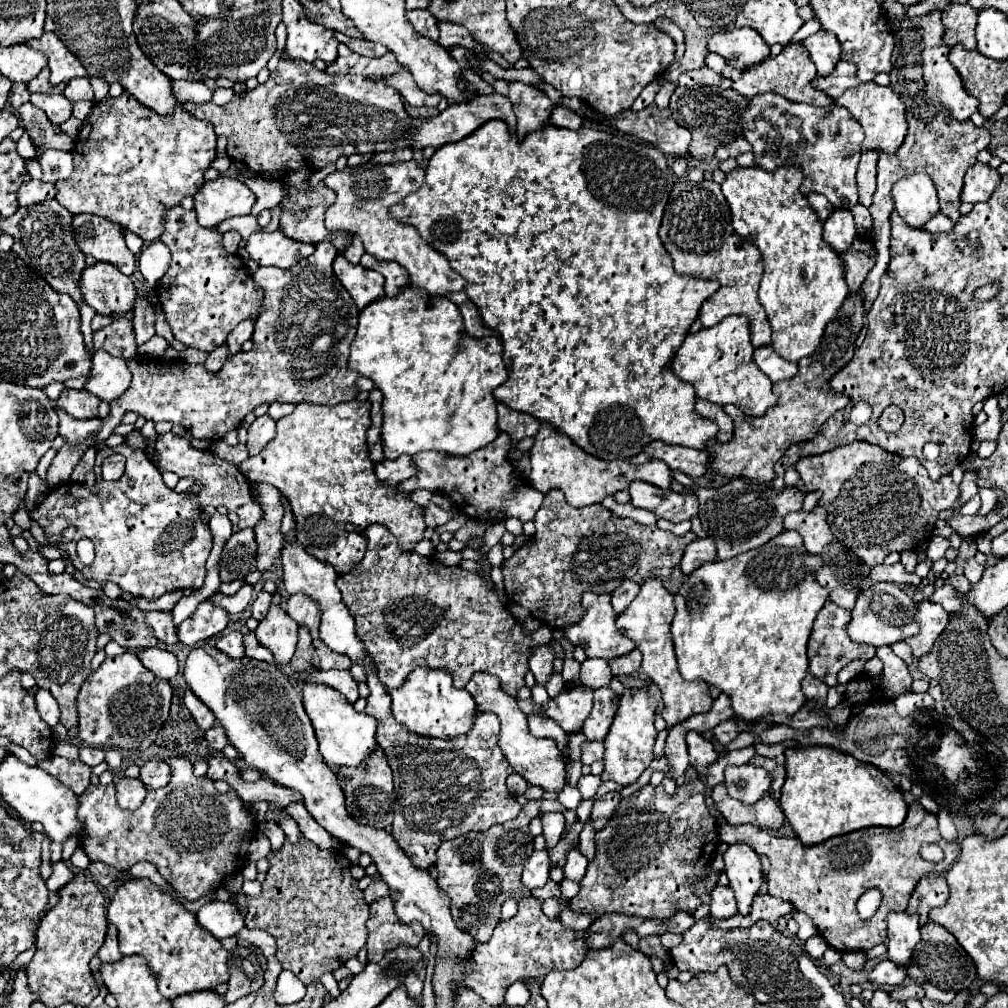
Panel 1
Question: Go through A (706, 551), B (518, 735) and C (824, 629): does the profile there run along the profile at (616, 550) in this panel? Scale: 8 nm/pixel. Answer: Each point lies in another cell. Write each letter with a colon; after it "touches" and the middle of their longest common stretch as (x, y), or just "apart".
A: touches (681, 558)
B: apart
C: apart

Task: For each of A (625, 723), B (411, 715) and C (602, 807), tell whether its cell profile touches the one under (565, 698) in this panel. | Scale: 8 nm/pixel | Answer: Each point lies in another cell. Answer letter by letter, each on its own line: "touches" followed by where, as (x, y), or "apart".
A: apart
B: apart
C: apart

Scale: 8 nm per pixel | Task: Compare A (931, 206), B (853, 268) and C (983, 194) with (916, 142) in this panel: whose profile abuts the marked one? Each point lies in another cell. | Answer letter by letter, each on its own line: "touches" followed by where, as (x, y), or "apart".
A: touches (913, 174)
B: touches (872, 267)
C: touches (963, 181)

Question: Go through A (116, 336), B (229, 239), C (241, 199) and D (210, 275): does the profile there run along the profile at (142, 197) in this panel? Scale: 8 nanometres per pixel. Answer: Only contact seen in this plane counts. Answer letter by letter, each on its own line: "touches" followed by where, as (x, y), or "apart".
A: apart
B: apart
C: touches (198, 189)
D: touches (163, 217)

